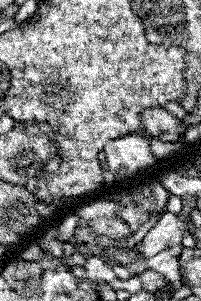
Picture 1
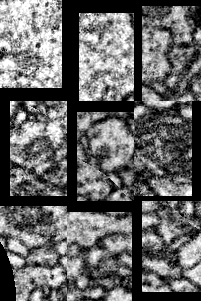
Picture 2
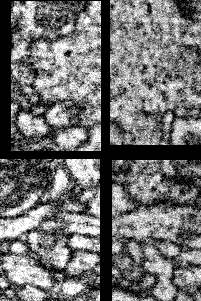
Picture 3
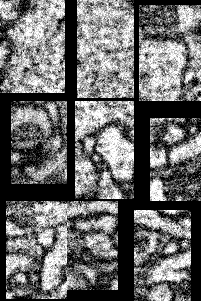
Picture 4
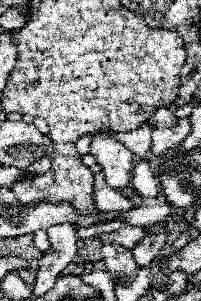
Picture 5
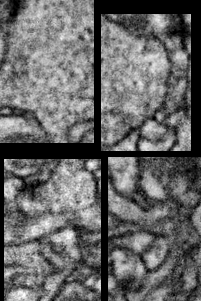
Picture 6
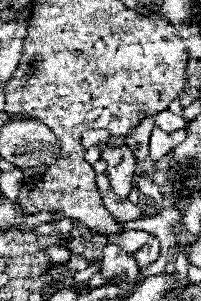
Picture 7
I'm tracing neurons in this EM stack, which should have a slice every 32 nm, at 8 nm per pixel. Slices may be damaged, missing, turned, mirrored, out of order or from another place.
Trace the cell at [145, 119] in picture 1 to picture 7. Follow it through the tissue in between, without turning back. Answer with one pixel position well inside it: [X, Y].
[170, 123]

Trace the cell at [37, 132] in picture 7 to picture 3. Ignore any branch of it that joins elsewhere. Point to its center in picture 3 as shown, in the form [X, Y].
[200, 139]

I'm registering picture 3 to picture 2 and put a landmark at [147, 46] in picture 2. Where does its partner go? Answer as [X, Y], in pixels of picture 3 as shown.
[59, 60]

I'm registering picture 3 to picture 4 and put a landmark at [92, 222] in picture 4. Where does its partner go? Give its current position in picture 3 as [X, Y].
[90, 241]

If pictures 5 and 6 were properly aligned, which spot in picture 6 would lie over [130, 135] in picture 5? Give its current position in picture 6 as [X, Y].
[117, 146]

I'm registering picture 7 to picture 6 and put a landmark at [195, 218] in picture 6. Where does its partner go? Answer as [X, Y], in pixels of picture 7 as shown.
[188, 217]

